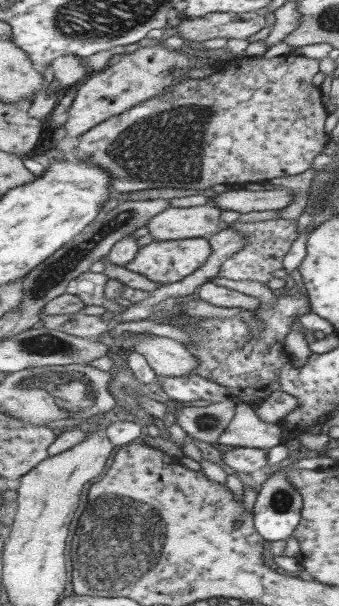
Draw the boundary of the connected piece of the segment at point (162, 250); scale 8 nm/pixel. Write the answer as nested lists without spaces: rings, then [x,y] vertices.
[[[208,237],[170,241],[154,240],[151,244],[142,247],[136,260],[128,264],[126,269],[142,274],[163,286],[183,281],[183,279],[195,275],[208,264],[212,254],[214,254],[214,250]]]

